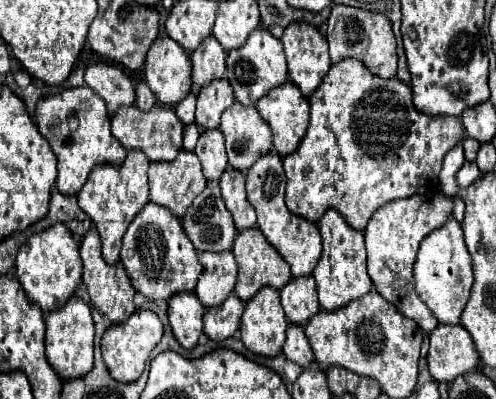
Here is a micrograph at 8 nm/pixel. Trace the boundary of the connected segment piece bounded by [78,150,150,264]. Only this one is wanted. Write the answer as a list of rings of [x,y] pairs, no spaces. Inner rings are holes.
[[[128,150],[124,164],[120,166],[102,164],[94,168],[94,172],[90,172],[86,184],[78,192],[78,204],[92,218],[96,226],[102,240],[102,256],[108,264],[118,262],[124,232],[128,230],[134,216],[148,204],[148,176],[146,176],[148,164],[150,160],[142,152]]]

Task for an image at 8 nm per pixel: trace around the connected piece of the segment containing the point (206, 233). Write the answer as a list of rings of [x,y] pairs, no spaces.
[[[218,180],[208,182],[204,192],[196,196],[182,218],[182,226],[196,250],[232,250],[236,226],[220,194]]]

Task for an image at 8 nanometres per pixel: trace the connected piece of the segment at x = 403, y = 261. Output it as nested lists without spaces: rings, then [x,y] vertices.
[[[440,192],[426,194],[426,196],[410,196],[402,200],[394,200],[384,204],[380,210],[374,212],[370,218],[364,236],[366,236],[366,252],[368,252],[368,274],[376,286],[376,290],[396,306],[398,312],[404,316],[416,320],[422,330],[432,332],[434,326],[438,326],[436,318],[428,312],[428,308],[420,302],[420,298],[414,292],[414,278],[412,278],[412,264],[418,252],[420,242],[436,230],[452,212],[452,202],[448,196],[442,196]]]

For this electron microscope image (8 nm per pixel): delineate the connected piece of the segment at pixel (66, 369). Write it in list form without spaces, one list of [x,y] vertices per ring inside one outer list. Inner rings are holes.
[[[72,296],[62,308],[46,314],[46,358],[50,366],[60,374],[60,378],[82,378],[94,364],[94,322],[90,306]]]

